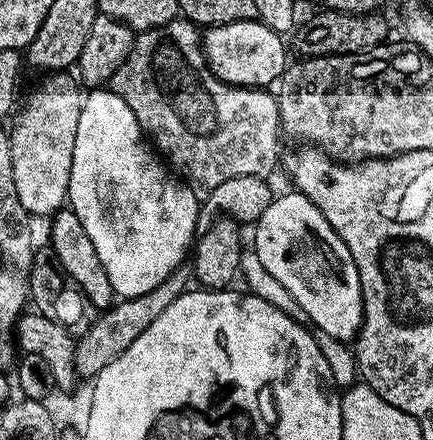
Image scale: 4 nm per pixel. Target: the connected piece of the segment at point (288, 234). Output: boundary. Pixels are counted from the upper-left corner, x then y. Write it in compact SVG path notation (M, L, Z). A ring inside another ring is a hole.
M290 190L287 196L275 195L271 204L256 223L252 250L256 258L260 258L260 266L292 294L296 302L300 302L300 310L304 310L307 321L317 331L332 334L332 338L353 341L362 329L362 287L360 274L356 270L356 262L344 246L344 242L336 234L333 224L320 214L320 210L306 196L297 190Z

